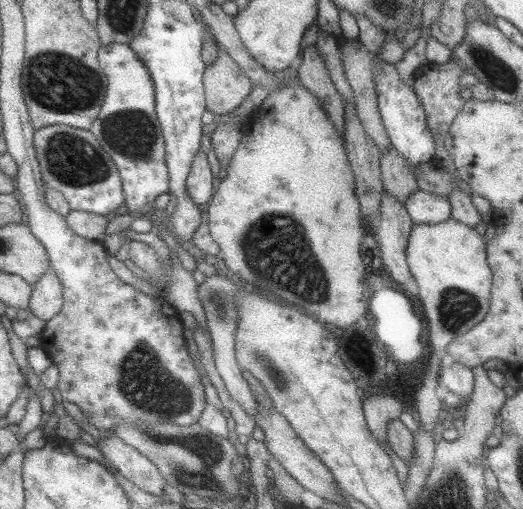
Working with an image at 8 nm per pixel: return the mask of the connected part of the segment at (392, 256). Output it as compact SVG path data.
M385 190L380 200L380 207L379 211L381 211L381 214L379 214L379 218L375 218L375 221L372 221L372 225L369 228L381 250L382 271L391 278L402 293L405 293L411 299L416 298L419 287L417 281L413 280L406 257L407 243L414 223L411 221L407 210L405 210L404 204Z

